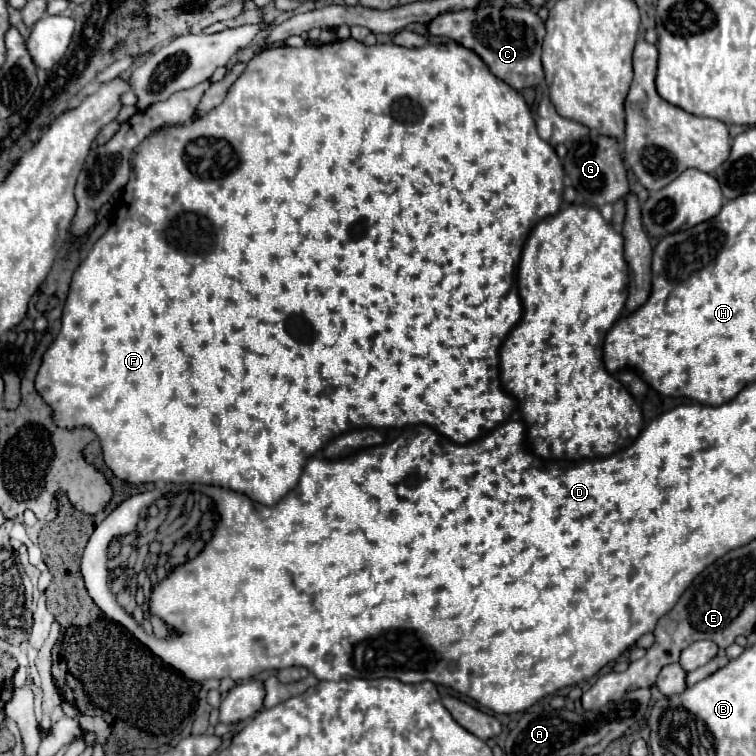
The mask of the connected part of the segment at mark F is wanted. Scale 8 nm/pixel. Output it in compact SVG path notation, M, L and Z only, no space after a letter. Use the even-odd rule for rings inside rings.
M344 39L344 41L332 41L328 45L318 47L268 47L256 53L242 77L230 87L226 99L214 107L210 113L194 119L190 125L178 125L178 127L160 127L156 133L146 137L134 151L132 159L132 173L130 181L122 195L122 205L116 213L114 223L108 227L108 231L94 243L84 263L74 271L68 299L62 313L62 327L58 337L52 341L52 345L46 349L40 365L40 373L36 375L36 391L44 399L44 403L52 409L52 419L58 427L64 429L76 429L76 427L88 427L96 433L100 439L100 445L104 449L104 461L112 469L112 473L128 483L154 483L154 481L166 481L166 483L204 483L204 485L218 485L230 491L244 493L256 503L262 505L274 505L294 485L298 485L300 473L306 465L306 461L316 455L330 439L352 431L360 427L406 427L406 425L428 425L440 435L448 437L454 443L470 443L488 431L496 429L500 423L504 423L514 407L516 401L508 393L500 393L500 365L498 365L498 349L510 329L520 321L522 317L522 303L518 297L518 285L516 285L516 273L518 261L522 257L522 249L526 243L526 237L538 225L542 219L552 217L560 211L562 205L562 191L564 191L564 173L562 165L558 161L558 155L550 143L540 139L536 131L536 123L532 119L532 113L524 101L524 97L504 83L502 79L494 77L488 69L488 65L470 49L448 41L446 45L424 45L420 49L406 49L394 43L376 43L372 47L356 41L356 39Z

